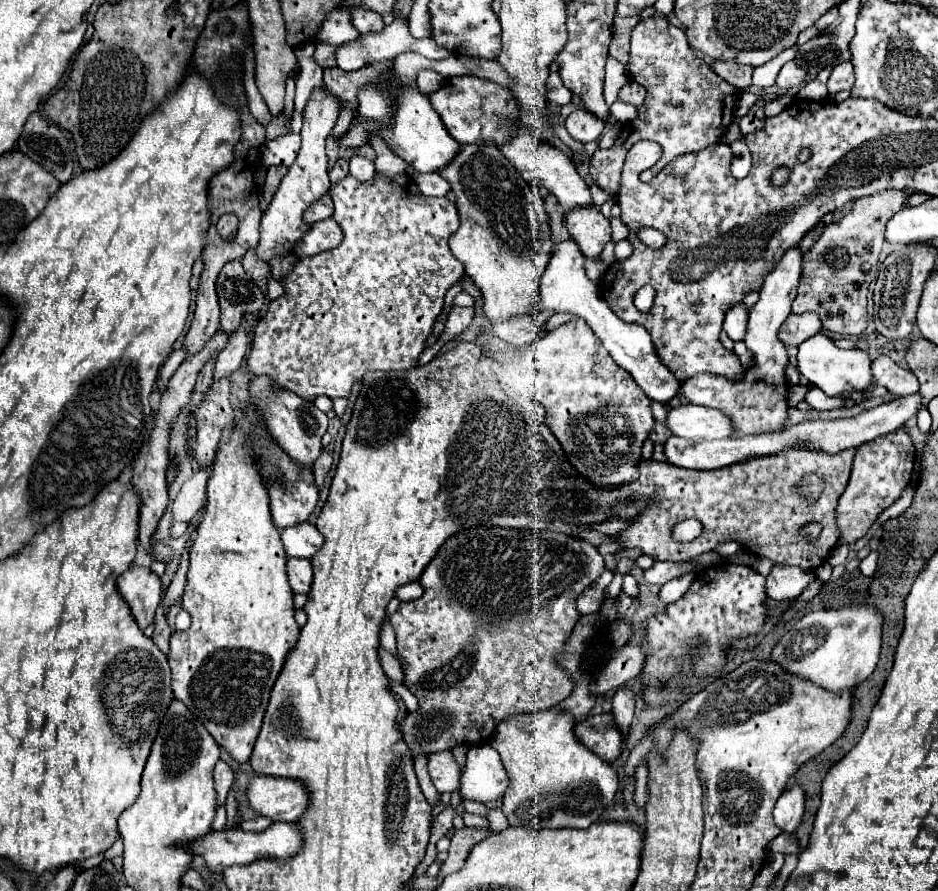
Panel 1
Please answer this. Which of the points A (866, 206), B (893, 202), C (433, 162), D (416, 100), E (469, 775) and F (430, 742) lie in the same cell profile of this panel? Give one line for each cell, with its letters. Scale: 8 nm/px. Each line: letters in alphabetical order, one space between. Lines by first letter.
A B
C D
E
F

